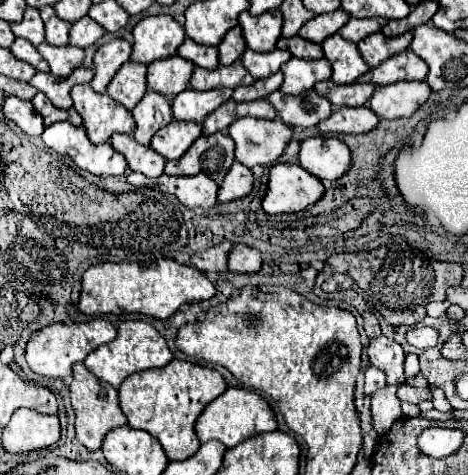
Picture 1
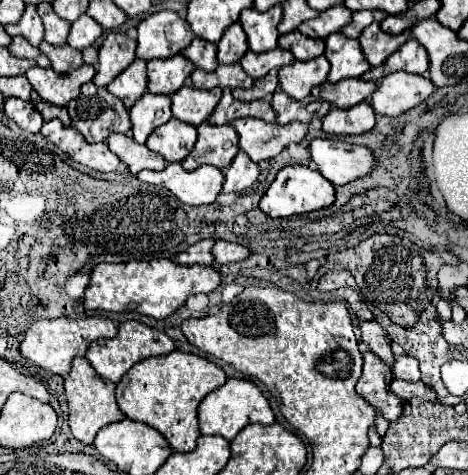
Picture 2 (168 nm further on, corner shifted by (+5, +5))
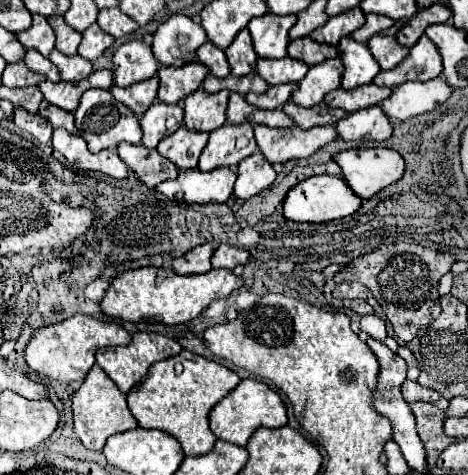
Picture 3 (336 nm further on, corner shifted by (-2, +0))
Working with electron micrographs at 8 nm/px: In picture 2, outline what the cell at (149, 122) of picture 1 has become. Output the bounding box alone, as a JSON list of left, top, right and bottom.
[129,93,171,143]

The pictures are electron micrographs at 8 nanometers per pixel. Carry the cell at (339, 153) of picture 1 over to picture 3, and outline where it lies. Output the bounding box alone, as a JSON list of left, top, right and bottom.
[334,148,404,200]

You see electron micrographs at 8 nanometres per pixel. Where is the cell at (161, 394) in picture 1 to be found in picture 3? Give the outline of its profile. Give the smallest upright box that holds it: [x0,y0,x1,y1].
[128,350,238,456]

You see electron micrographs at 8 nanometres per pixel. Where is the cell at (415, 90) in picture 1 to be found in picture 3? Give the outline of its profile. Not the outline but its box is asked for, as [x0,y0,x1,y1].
[382,76,452,120]

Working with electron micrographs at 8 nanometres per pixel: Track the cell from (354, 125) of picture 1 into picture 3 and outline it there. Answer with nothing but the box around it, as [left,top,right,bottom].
[336,106,392,142]

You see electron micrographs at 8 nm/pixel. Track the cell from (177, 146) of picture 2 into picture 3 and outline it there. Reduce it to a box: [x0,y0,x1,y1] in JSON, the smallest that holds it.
[158,126,208,170]

